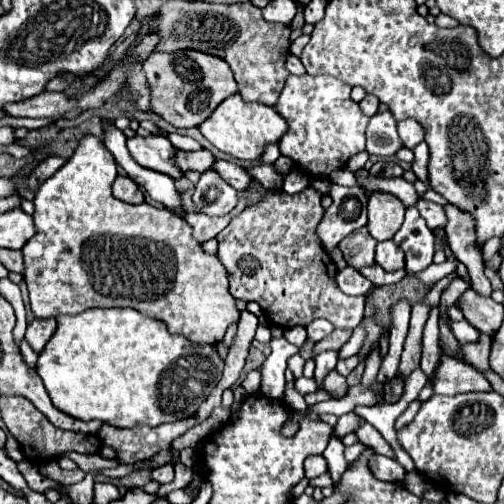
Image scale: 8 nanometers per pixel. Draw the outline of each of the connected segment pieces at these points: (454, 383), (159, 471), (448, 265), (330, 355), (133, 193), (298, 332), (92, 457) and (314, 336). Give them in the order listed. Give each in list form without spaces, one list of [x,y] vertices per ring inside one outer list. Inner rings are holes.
[[[443,354],[441,366],[433,378],[433,390],[435,394],[455,396],[467,392],[491,392],[491,384],[481,372],[473,370],[473,366]]]
[[[163,464],[159,468],[153,470],[153,480],[161,482],[161,484],[167,484],[173,480],[173,464]]]
[[[443,262],[443,264],[431,264],[431,266],[427,266],[425,270],[421,270],[421,272],[415,272],[413,276],[415,278],[419,278],[425,286],[435,286],[443,276],[447,276],[447,274],[451,274],[451,272],[455,272],[455,262]]]
[[[325,352],[315,358],[315,376],[313,378],[315,378],[319,390],[323,390],[323,380],[335,368],[335,364],[337,364],[337,352]]]
[[[119,176],[113,182],[113,196],[129,204],[141,204],[145,200],[145,194],[141,192],[141,188],[129,176]]]
[[[291,326],[285,330],[285,338],[295,346],[303,346],[303,342],[307,340],[307,332],[303,326]]]
[[[69,452],[63,454],[69,456],[83,472],[95,472],[95,470],[105,470],[105,468],[115,468],[119,462],[117,460],[105,460],[99,454],[79,454],[79,452]]]
[[[319,318],[319,320],[313,320],[311,324],[309,324],[309,340],[313,340],[313,342],[319,342],[319,340],[323,340],[329,332],[333,332],[335,330],[335,326],[333,324],[329,324],[327,320],[323,320],[323,318]]]

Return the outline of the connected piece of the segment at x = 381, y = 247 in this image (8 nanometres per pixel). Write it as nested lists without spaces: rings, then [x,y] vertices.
[[[385,240],[385,242],[377,244],[375,262],[385,270],[403,270],[405,268],[405,254],[393,240]]]

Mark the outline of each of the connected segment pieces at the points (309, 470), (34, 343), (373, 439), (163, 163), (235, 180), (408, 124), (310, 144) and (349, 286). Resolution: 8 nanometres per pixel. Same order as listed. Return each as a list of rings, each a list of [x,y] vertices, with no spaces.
[[[322,455],[309,456],[305,460],[305,476],[311,480],[327,471],[327,462]]]
[[[37,318],[37,320],[33,320],[33,322],[27,326],[25,340],[27,340],[29,346],[39,354],[39,352],[45,348],[45,344],[47,344],[47,340],[51,338],[53,332],[55,332],[55,318],[51,318],[51,320],[41,320],[41,318]]]
[[[363,420],[363,424],[359,426],[359,430],[355,430],[355,434],[357,434],[357,438],[359,438],[363,444],[373,446],[379,454],[383,454],[383,456],[393,456],[393,450],[389,450],[389,444],[381,438],[381,434],[379,434],[369,422]]]
[[[133,136],[127,140],[127,148],[137,164],[157,170],[157,172],[165,172],[173,178],[183,176],[173,162],[175,150],[167,138],[163,138],[163,136],[147,136],[147,138]]]
[[[215,160],[213,170],[215,170],[227,184],[231,184],[235,190],[243,190],[243,188],[249,186],[249,180],[251,180],[249,174],[247,174],[241,166],[237,166],[235,162]]]
[[[403,120],[397,124],[397,132],[405,148],[415,148],[419,142],[423,142],[423,128],[419,122]]]
[[[289,76],[285,82],[285,88],[281,90],[281,96],[275,104],[275,110],[285,118],[287,132],[279,140],[279,150],[283,156],[289,156],[295,164],[299,164],[307,176],[311,178],[329,178],[331,172],[345,168],[347,160],[359,152],[365,150],[365,128],[369,118],[359,110],[359,104],[351,100],[351,86],[345,86],[345,82],[339,82],[337,78],[325,78],[325,76]]]
[[[349,266],[339,270],[335,280],[337,280],[337,286],[341,288],[341,292],[345,292],[345,294],[367,294],[373,288],[373,284],[361,272],[357,272]]]

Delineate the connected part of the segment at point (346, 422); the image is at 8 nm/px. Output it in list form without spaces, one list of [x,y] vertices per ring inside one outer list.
[[[349,412],[349,414],[343,414],[343,416],[339,418],[339,422],[337,422],[335,430],[337,430],[337,436],[339,436],[339,438],[343,438],[345,434],[353,432],[357,426],[359,426],[359,416],[357,416],[355,412]]]

